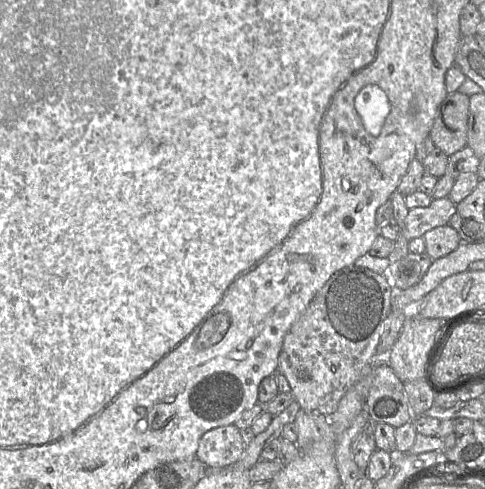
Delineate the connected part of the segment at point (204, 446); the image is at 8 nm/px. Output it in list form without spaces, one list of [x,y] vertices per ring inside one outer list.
[[[231,424],[204,433],[195,457],[206,468],[226,468],[239,461],[245,449],[240,429]]]

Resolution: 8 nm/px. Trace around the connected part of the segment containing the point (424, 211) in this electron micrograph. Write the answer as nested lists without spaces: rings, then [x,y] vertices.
[[[449,197],[433,199],[427,207],[409,209],[403,224],[403,235],[410,241],[423,237],[433,228],[449,224],[456,212],[456,205]]]

